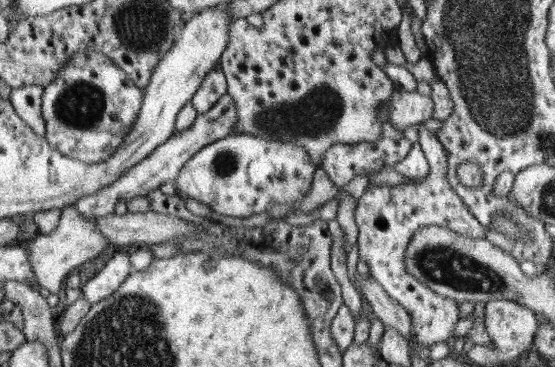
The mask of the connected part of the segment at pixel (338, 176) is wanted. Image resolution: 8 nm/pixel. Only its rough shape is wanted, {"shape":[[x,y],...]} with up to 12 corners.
{"shape":[[377,106],[381,137],[335,143],[319,167],[339,189],[407,157],[412,142]]}

